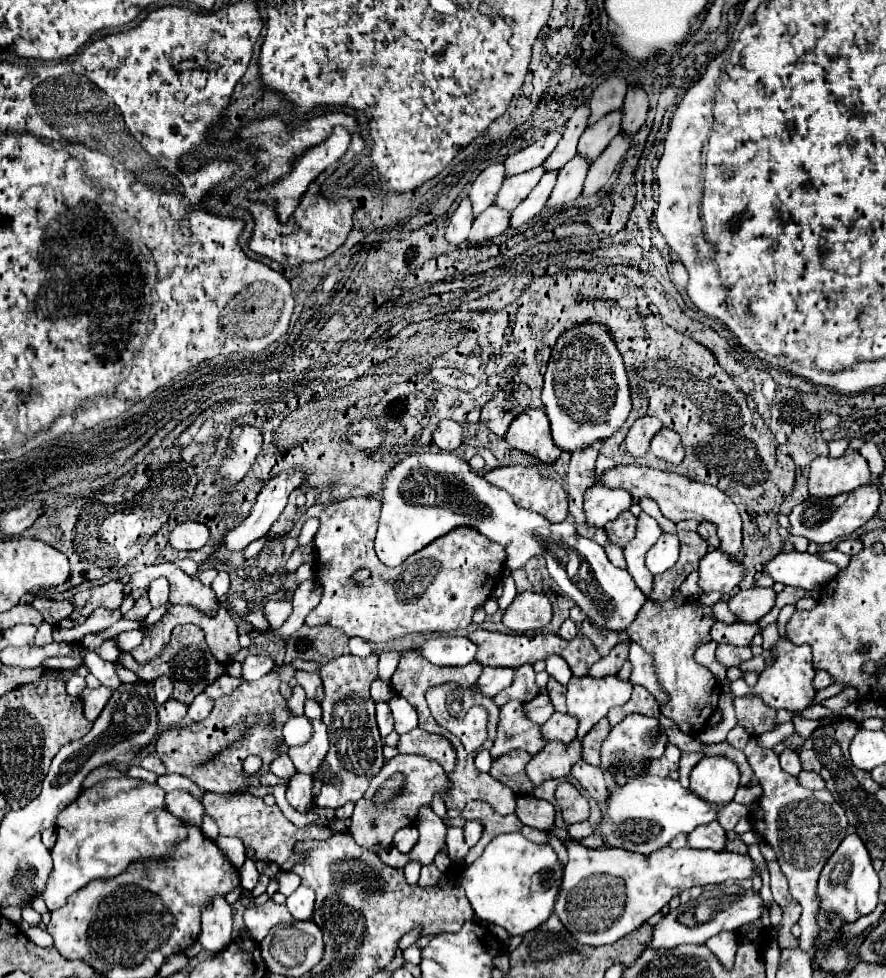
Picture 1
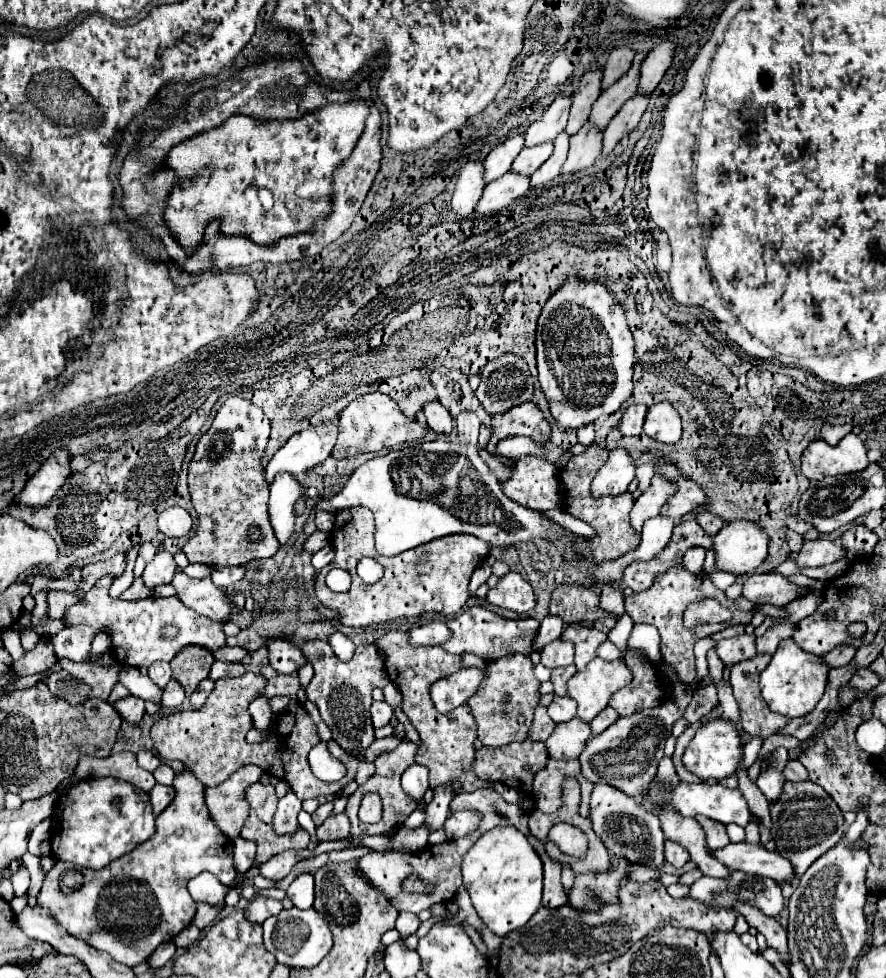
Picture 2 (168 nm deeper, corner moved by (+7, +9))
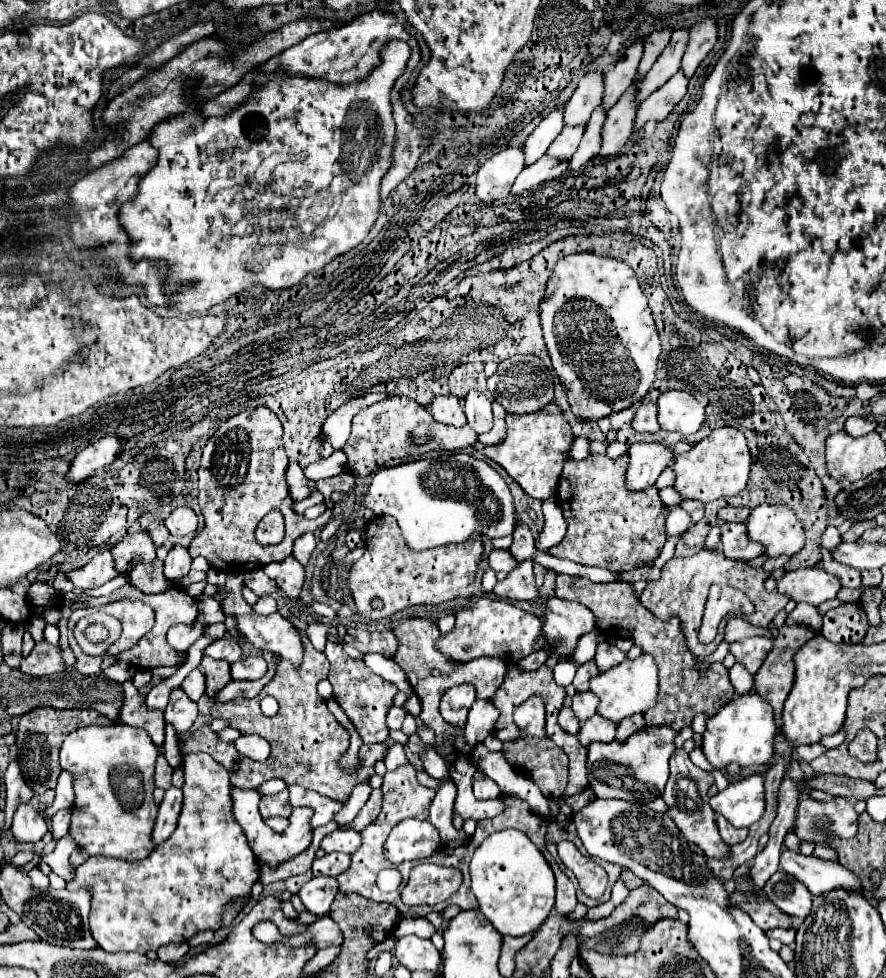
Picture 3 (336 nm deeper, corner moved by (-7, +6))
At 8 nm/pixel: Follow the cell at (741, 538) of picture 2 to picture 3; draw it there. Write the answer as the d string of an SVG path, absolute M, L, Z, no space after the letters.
M770 504L756 506L750 514L750 518L746 520L746 526L748 526L748 534L752 540L764 542L766 554L770 558L778 558L782 554L792 556L792 554L800 552L804 546L804 526L790 506L770 506Z

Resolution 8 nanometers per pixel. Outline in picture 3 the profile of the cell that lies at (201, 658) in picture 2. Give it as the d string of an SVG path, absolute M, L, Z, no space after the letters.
M202 656L200 668L206 674L206 694L210 698L214 698L232 680L230 664L226 660L214 660L210 656Z

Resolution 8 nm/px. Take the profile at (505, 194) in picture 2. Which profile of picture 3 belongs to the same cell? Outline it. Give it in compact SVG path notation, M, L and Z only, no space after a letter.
M544 154L538 162L534 162L532 166L522 170L522 174L516 178L516 182L512 186L512 194L522 194L524 190L530 190L542 182L558 178L566 170L568 162L570 162L570 158L556 158L556 156Z

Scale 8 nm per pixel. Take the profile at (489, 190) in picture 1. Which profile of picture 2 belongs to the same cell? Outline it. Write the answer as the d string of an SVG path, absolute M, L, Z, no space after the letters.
M514 135L510 139L506 139L502 145L498 145L496 149L492 149L488 153L488 157L482 161L484 181L492 183L492 181L500 179L508 171L512 159L520 153L522 147L524 147L524 135Z

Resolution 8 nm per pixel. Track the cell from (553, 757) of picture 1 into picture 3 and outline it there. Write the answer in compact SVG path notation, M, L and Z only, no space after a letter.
M594 714L592 718L588 718L582 724L578 740L584 746L588 746L594 740L598 740L598 742L614 742L616 740L616 728L618 728L618 724L614 724L612 720L604 718L600 714Z

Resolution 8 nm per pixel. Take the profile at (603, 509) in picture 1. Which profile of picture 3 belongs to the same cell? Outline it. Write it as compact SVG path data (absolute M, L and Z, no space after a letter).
M632 444L630 446L630 468L626 472L628 490L644 490L654 486L664 468L674 464L674 454L664 444Z

